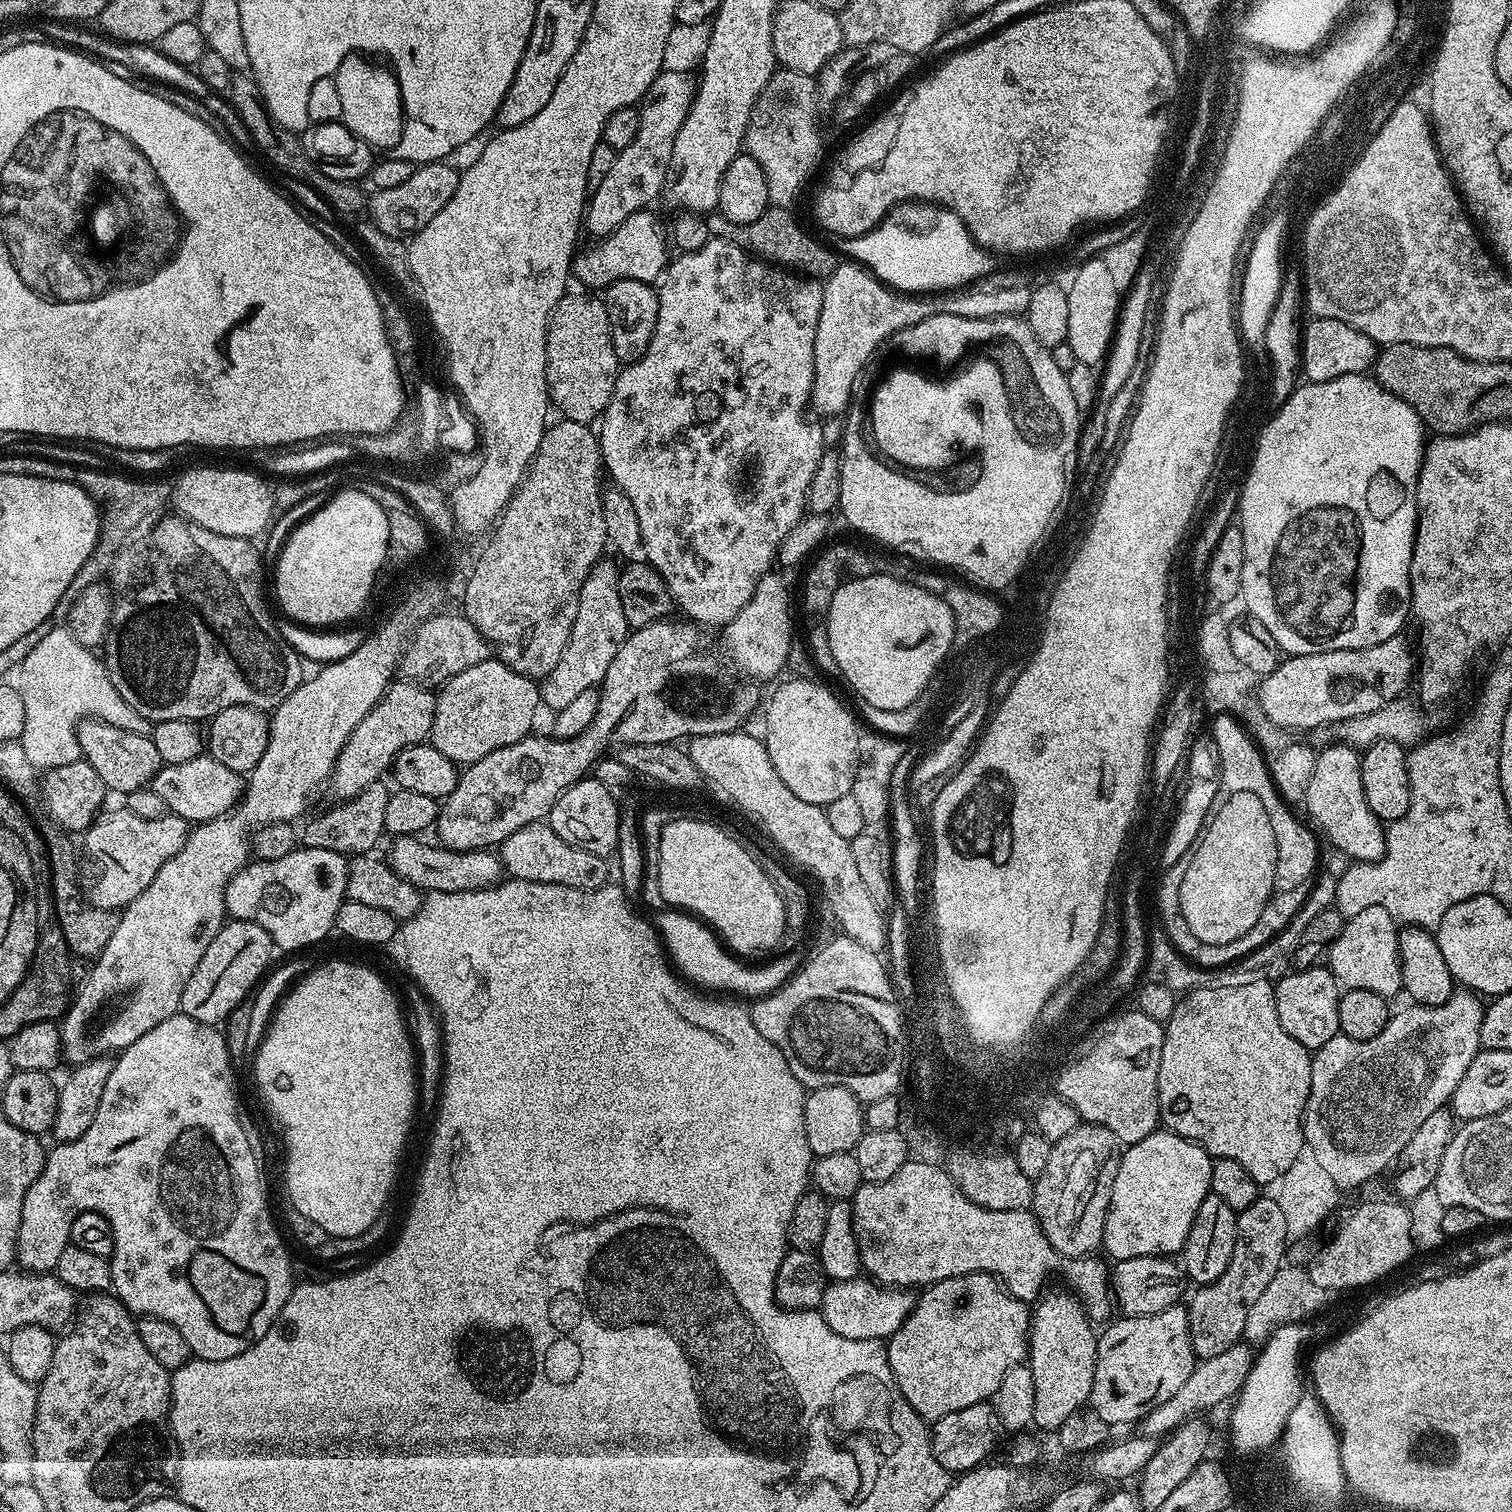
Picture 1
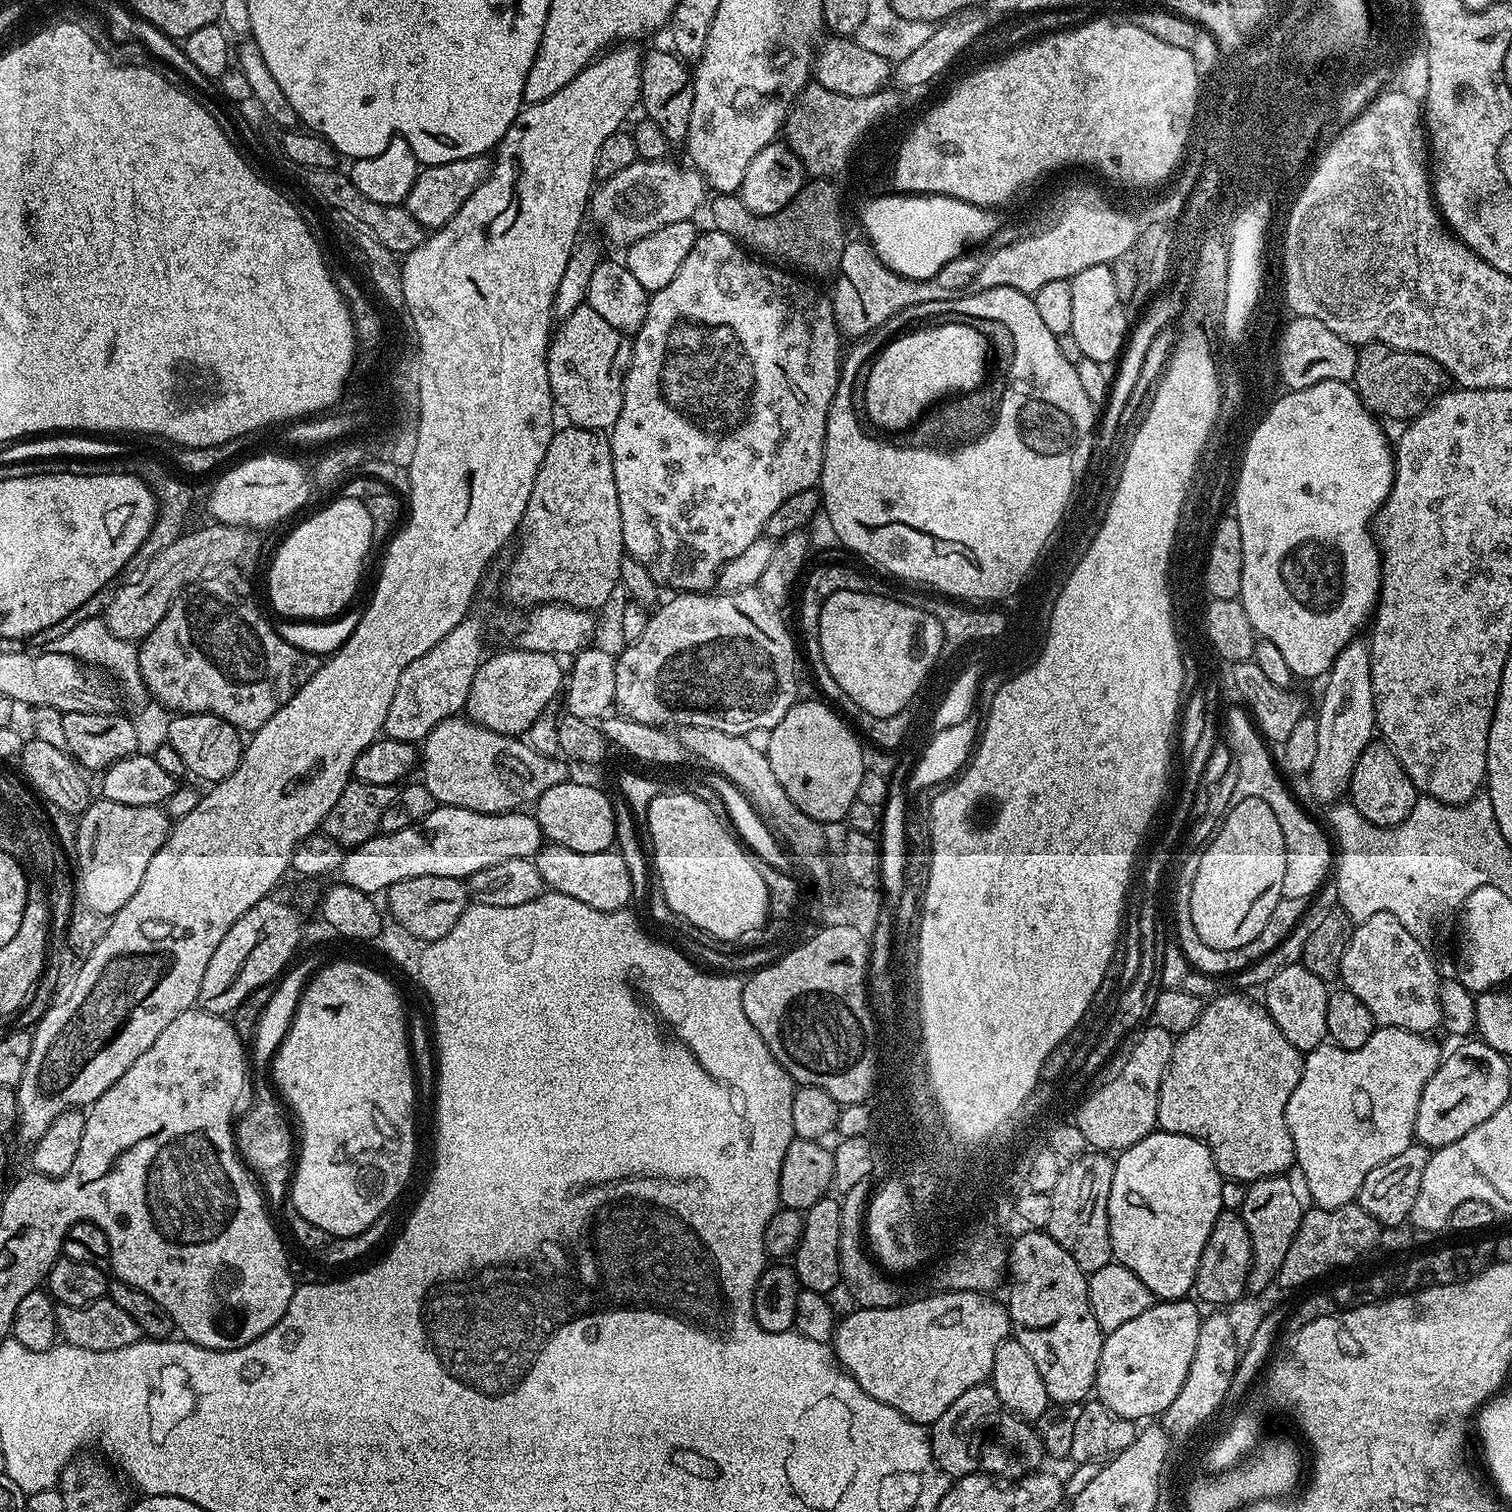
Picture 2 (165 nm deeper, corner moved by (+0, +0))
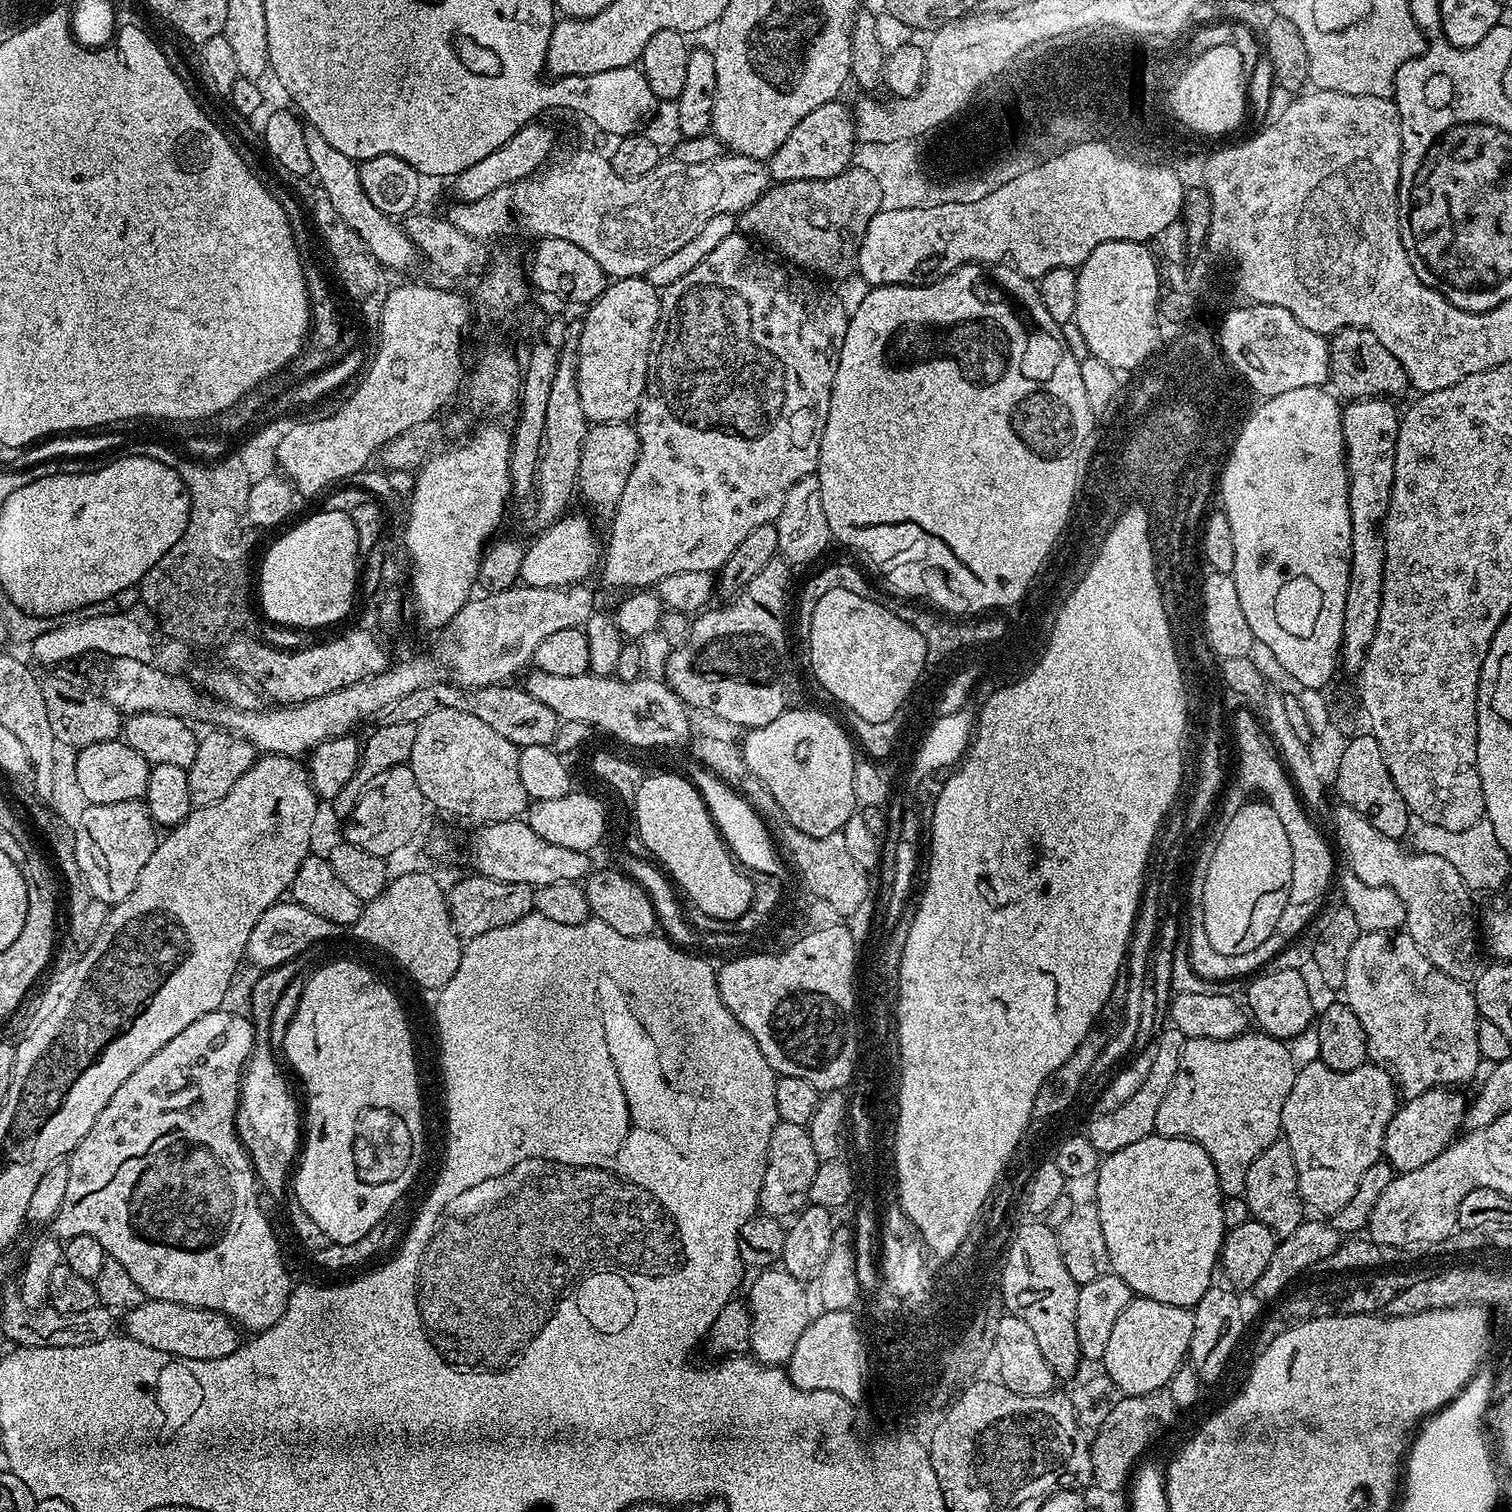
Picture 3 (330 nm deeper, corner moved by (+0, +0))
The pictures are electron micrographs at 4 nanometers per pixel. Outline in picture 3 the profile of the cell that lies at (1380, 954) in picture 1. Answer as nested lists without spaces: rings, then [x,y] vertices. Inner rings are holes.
[[[1361,931],[1350,949],[1350,958],[1346,958],[1342,995],[1350,1010],[1358,1014],[1362,1030],[1366,1030],[1369,1061],[1389,1069],[1397,1089],[1405,1097],[1441,1086],[1464,1086],[1460,1084],[1474,1079],[1482,1067],[1478,1050],[1478,1026],[1482,1017],[1476,1009],[1473,989],[1467,983],[1442,974],[1403,931]]]

